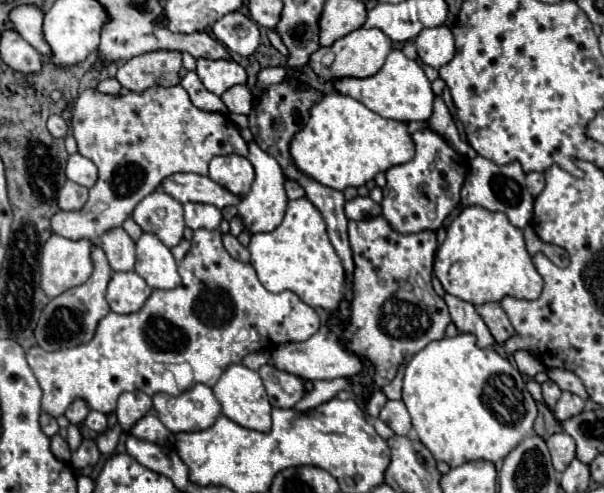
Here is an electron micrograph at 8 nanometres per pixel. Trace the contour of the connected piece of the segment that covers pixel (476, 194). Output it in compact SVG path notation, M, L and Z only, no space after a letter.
M476 156L470 162L470 174L462 186L462 204L478 204L490 212L502 212L508 216L510 224L516 228L526 228L528 224L528 214L530 214L530 222L532 222L532 204L534 198L532 194L528 194L526 182L524 182L524 172L520 162L510 162L504 166L494 164L492 160L484 158L484 156Z

